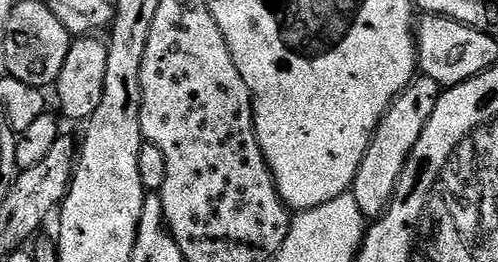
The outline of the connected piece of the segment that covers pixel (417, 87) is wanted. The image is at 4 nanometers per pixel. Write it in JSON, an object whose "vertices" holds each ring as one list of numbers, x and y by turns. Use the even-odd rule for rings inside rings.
{"vertices":[[419,74,394,98,394,102,379,121,372,141,364,153,364,161,360,161,360,169,356,173,352,188,356,205,360,205,360,213,366,216,367,220,378,219,394,200,394,190,400,181,400,173,404,173,404,165,420,133,424,133,424,125,428,125,428,117,432,117,432,109,436,109,436,101,442,93,443,88,439,87,436,81,432,81,432,77]]}

